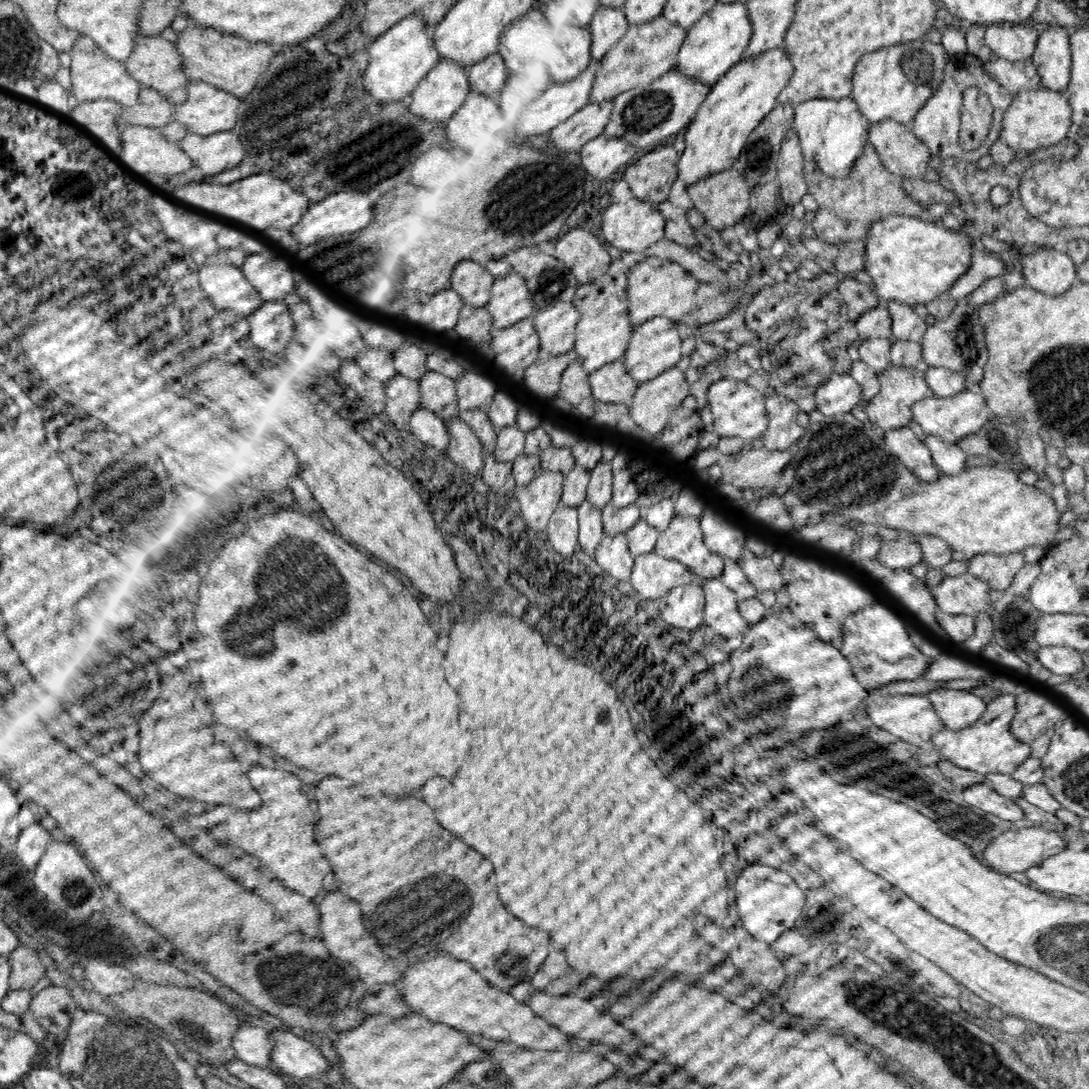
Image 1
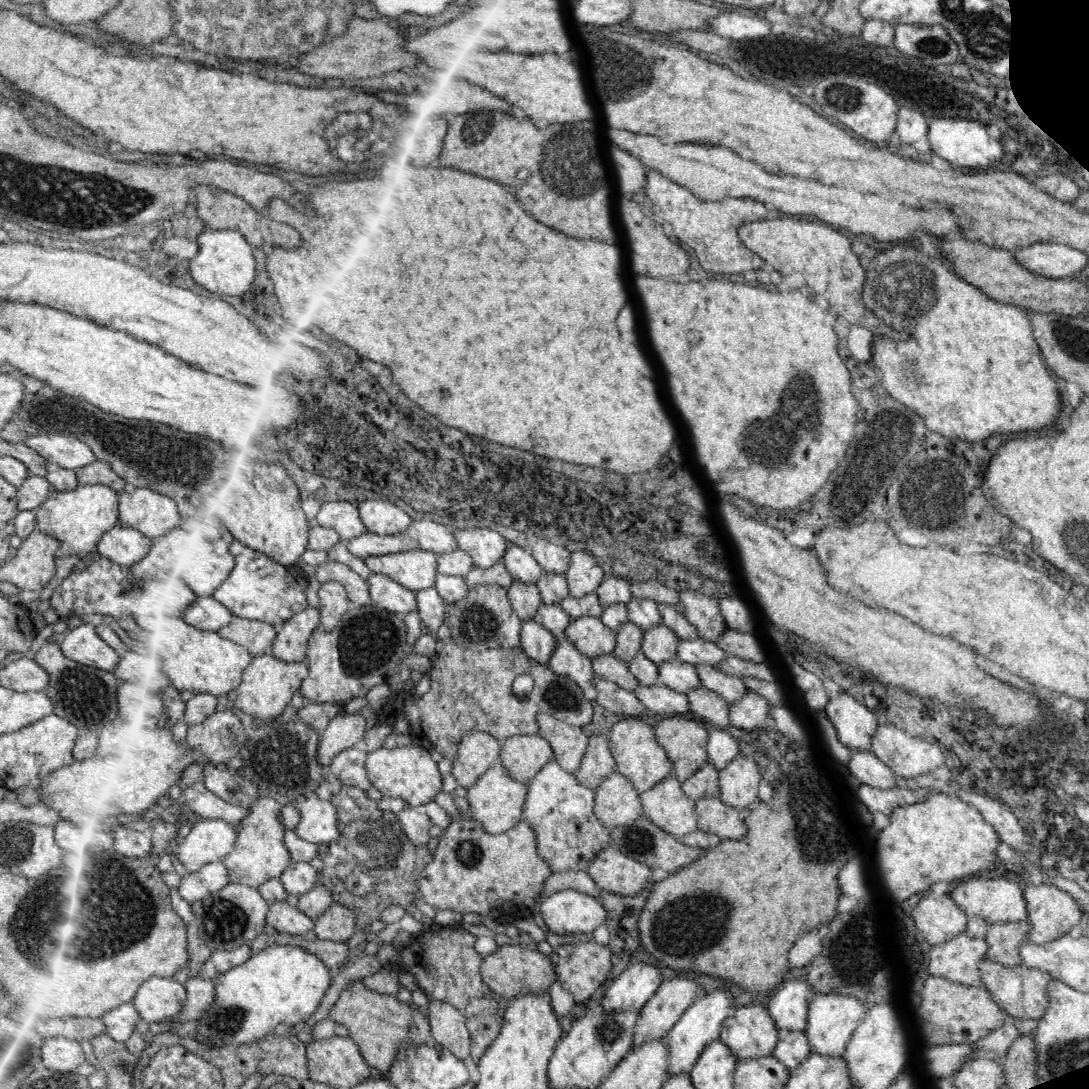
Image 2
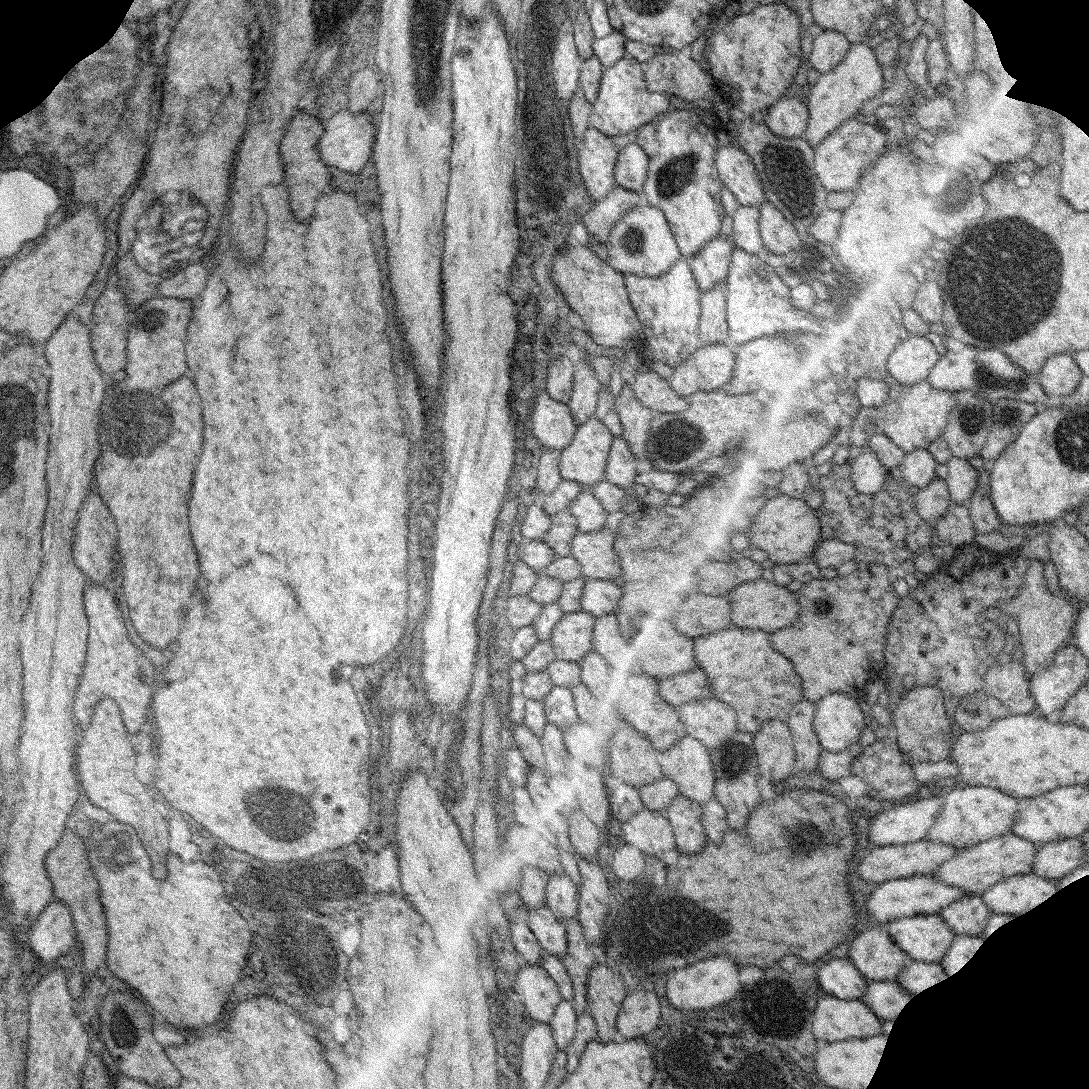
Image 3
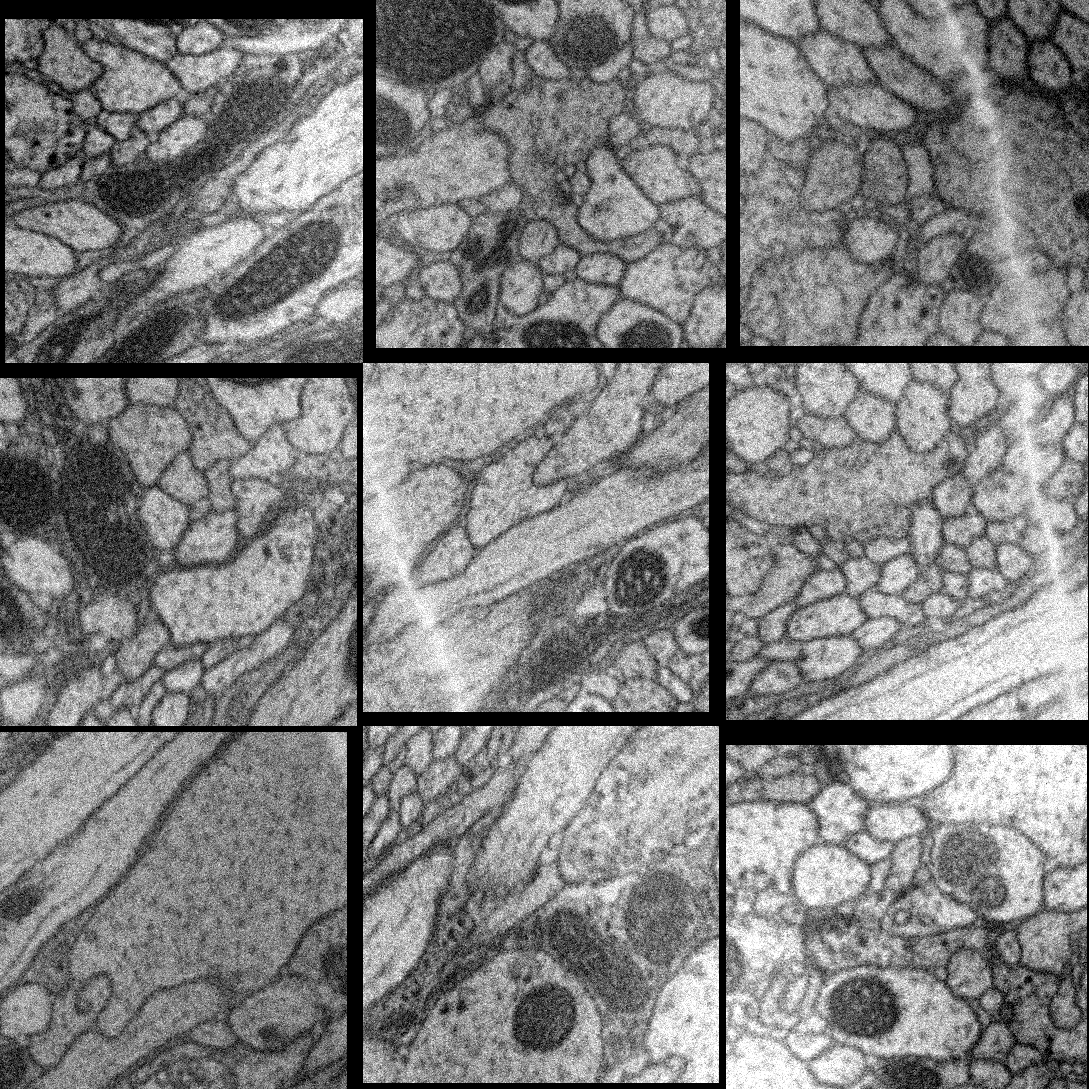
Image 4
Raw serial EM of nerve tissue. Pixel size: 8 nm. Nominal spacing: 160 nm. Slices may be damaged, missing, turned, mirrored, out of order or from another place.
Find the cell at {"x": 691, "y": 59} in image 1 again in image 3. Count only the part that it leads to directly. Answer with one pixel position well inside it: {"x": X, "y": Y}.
{"x": 1063, "y": 812}

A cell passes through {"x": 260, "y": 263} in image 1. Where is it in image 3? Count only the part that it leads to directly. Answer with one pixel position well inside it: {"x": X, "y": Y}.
{"x": 564, "y": 1022}

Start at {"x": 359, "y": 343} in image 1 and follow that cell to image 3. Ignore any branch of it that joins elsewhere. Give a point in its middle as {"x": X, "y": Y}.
{"x": 552, "y": 935}

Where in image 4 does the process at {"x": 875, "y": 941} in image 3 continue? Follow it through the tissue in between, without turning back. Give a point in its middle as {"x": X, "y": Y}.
{"x": 1007, "y": 48}

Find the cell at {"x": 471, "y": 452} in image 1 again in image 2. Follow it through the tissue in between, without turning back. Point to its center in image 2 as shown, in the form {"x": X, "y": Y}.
{"x": 700, "y": 611}

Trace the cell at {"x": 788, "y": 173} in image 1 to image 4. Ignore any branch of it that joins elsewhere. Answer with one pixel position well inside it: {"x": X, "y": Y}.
{"x": 745, "y": 146}

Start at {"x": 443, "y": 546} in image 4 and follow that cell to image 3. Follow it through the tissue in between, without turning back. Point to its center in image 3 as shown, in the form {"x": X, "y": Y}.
{"x": 95, "y": 537}

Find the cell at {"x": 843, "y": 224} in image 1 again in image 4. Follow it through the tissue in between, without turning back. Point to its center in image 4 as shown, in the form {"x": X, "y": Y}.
{"x": 1043, "y": 938}

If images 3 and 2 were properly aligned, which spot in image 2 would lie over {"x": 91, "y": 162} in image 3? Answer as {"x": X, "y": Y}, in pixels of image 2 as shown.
{"x": 311, "y": 34}

